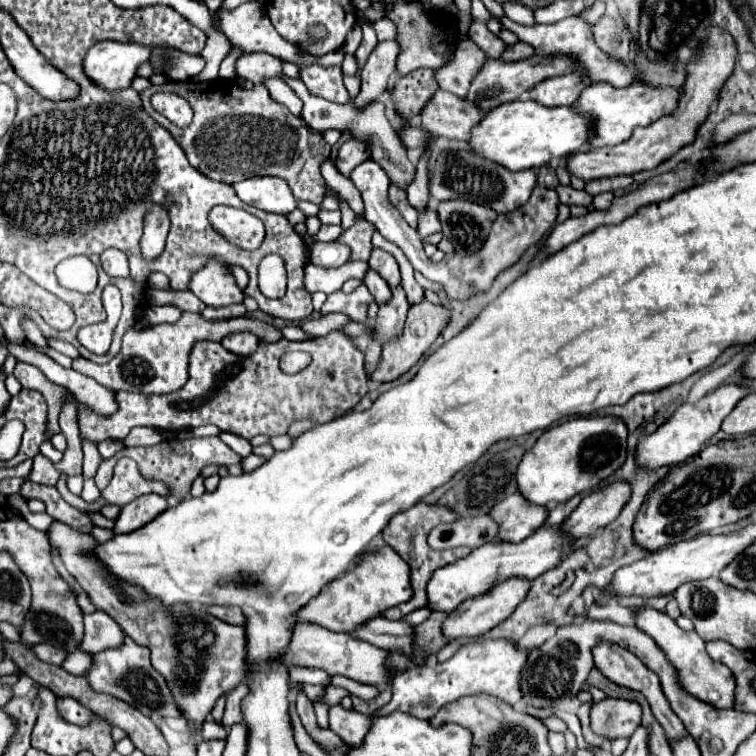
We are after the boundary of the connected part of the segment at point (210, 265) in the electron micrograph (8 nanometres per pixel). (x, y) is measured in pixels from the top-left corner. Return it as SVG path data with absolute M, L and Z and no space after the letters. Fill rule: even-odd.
M210 257L206 265L190 277L188 289L210 307L234 305L244 299L242 289L236 285L230 269L226 269L226 261L218 257Z

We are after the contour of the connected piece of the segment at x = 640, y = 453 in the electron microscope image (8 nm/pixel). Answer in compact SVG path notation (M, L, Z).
M728 383L728 385L722 385L722 387L706 393L696 403L684 403L682 407L676 409L676 413L664 425L658 427L658 431L640 439L638 451L636 451L636 461L648 469L656 469L662 465L676 465L676 463L682 463L684 459L690 459L710 441L710 437L714 433L720 431L722 421L730 415L730 411L736 407L736 403L740 399L744 399L748 393L752 393L750 387L746 387L742 383Z

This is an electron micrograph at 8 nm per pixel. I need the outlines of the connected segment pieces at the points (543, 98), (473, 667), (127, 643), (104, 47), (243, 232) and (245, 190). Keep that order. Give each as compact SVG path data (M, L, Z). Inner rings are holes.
M576 71L538 83L530 91L530 97L542 105L574 105L586 85L590 85L590 79Z
M482 639L468 641L458 649L454 657L438 665L418 665L410 667L404 673L398 673L392 681L392 701L382 707L376 715L390 715L394 711L416 715L418 719L432 719L446 703L452 703L464 695L488 693L506 701L508 705L516 705L522 699L520 691L520 673L526 665L530 649L520 649L510 639Z
M128 635L124 637L122 645L116 649L106 649L92 655L92 665L86 673L86 681L90 681L90 687L96 693L106 693L116 699L122 699L138 711L142 711L146 717L160 715L160 717L178 717L180 711L166 687L164 677L152 667L150 663L150 651L138 643L134 643Z
M102 41L88 51L84 71L102 89L116 91L130 87L138 67L148 59L150 49L142 47L142 43Z
M214 207L210 213L210 223L218 229L230 243L242 249L256 249L264 241L264 225L260 219L252 217L242 209Z
M254 177L242 183L234 183L236 195L262 211L288 215L296 209L296 199L288 183L280 177Z

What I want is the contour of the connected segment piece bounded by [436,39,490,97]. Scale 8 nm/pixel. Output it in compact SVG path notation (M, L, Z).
M464 39L454 51L454 59L446 67L436 71L436 81L440 89L458 97L466 97L472 79L478 75L488 59L490 57L474 41Z

